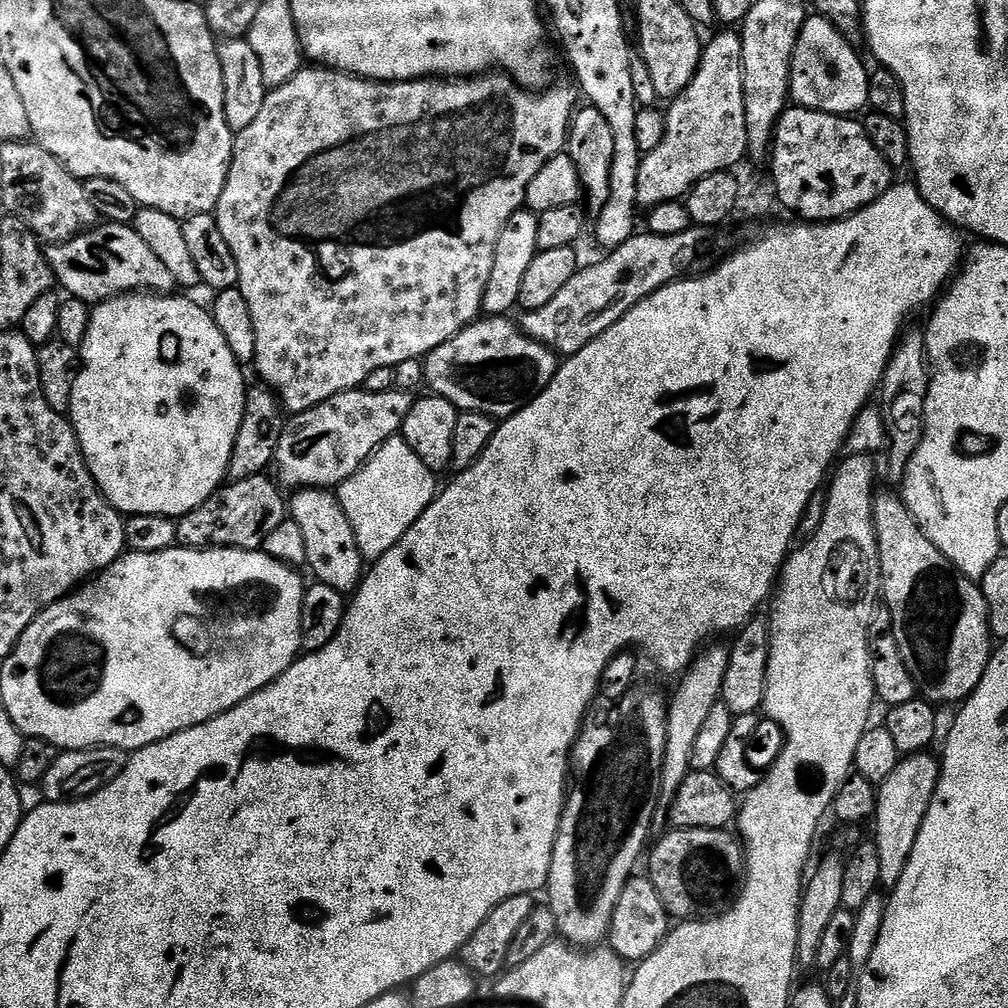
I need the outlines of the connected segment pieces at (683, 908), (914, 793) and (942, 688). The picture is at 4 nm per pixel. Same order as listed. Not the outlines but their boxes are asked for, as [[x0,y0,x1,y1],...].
[[646,828,745,922],[874,754,940,890],[872,490,994,706]]

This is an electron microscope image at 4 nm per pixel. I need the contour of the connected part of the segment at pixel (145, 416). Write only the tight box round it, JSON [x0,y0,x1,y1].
[70,290,246,518]

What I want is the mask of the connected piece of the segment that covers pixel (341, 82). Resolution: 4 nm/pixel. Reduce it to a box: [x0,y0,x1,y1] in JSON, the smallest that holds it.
[215,66,578,414]

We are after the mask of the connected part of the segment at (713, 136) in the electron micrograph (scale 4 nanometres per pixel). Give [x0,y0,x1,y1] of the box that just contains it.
[638,30,748,210]

